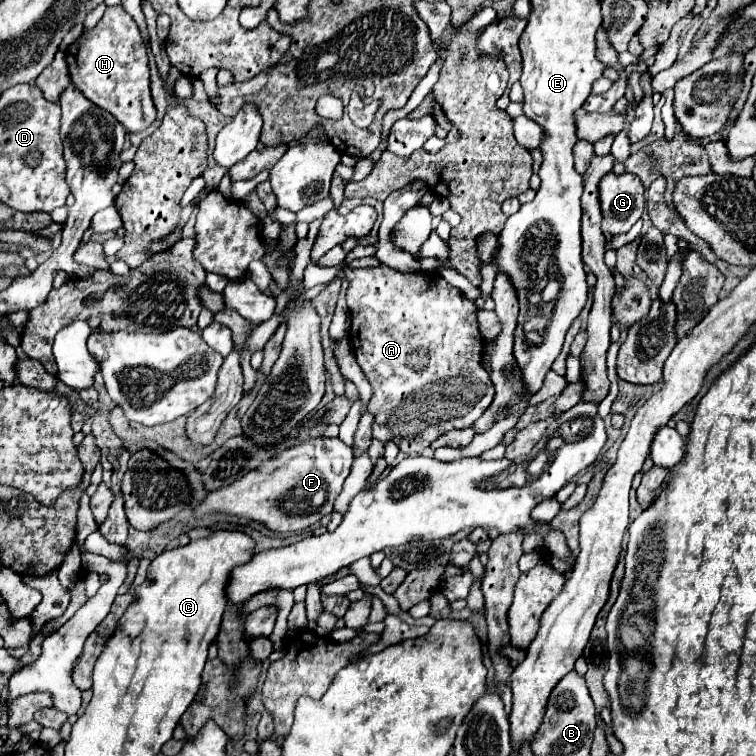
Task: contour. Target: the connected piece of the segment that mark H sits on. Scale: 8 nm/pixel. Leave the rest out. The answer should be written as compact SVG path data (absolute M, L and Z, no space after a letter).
M122 5L108 7L96 27L84 29L84 33L66 49L66 63L68 63L72 83L84 93L84 97L90 99L94 105L98 105L100 109L112 113L116 121L124 125L126 131L130 133L144 131L154 123L156 109L150 97L150 69L148 69L146 47L142 45L142 35L138 31L136 21L132 19L132 15L128 15L122 9Z

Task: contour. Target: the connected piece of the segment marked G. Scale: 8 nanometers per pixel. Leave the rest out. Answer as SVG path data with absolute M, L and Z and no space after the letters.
M608 173L600 183L602 203L602 231L628 233L632 225L642 217L646 201L644 187L636 175Z

